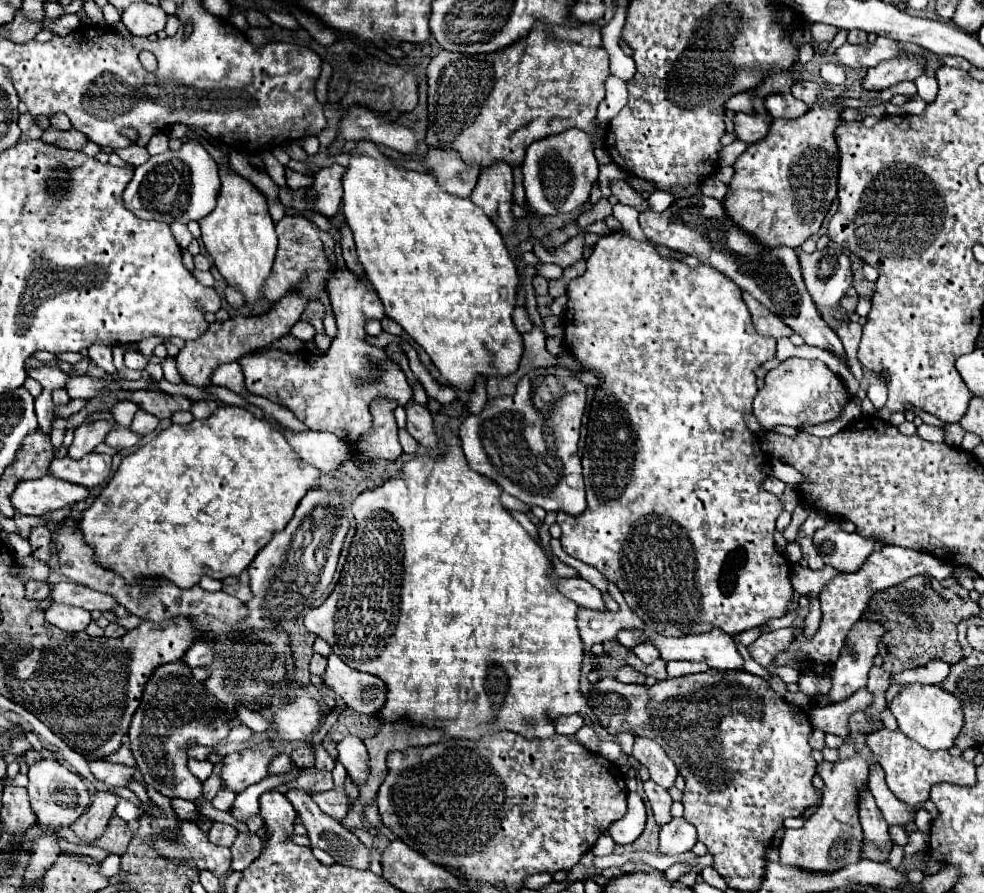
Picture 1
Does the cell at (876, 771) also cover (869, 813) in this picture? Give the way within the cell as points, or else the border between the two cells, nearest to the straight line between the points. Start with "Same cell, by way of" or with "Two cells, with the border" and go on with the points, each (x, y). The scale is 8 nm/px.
Two cells, with the border (866, 786), (874, 795), (876, 804), (889, 826)

